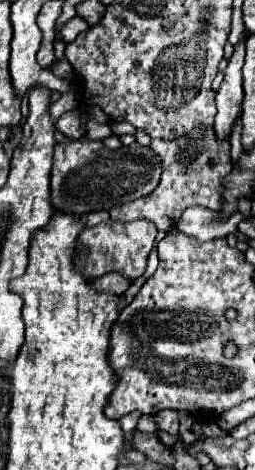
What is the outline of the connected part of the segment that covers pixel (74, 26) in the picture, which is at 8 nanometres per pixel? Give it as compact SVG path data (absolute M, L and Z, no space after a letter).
M73 17L71 21L67 21L63 27L61 27L61 33L59 37L65 41L65 43L71 43L75 41L75 37L81 33L81 31L87 31L89 25L81 19L81 17Z

